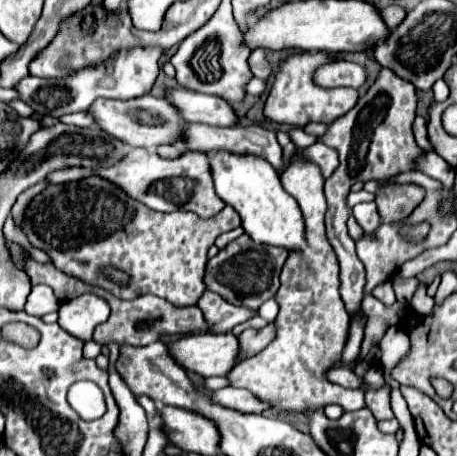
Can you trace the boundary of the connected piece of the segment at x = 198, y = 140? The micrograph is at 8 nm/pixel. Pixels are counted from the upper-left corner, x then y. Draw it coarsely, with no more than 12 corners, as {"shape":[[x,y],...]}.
{"shape":[[188,124],[186,146],[230,150],[286,166],[276,132],[262,126]]}

